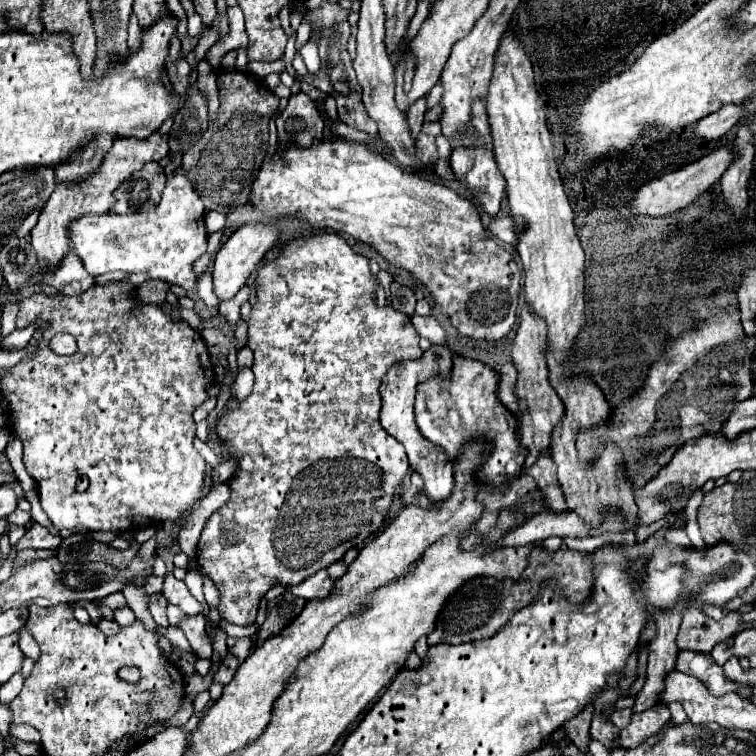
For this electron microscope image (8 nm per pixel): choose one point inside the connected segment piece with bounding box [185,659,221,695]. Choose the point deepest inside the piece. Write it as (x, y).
(194, 684)

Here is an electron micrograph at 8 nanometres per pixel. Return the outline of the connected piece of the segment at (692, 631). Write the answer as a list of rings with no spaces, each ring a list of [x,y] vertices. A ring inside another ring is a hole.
[[[689,606],[683,614],[683,622],[677,636],[679,650],[709,654],[715,644],[725,642],[743,626],[741,616],[741,612],[729,612],[721,622],[715,622],[709,616],[705,616],[699,608]]]

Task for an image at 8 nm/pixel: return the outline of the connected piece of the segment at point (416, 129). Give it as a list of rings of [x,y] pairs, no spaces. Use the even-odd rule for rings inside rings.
[[[421,98],[421,100],[417,100],[417,102],[411,106],[411,110],[409,110],[409,114],[407,114],[407,122],[409,122],[409,128],[411,128],[411,136],[413,136],[413,138],[417,138],[419,132],[421,132],[423,114],[425,114],[425,112],[427,112],[427,108],[425,108],[425,98]]]

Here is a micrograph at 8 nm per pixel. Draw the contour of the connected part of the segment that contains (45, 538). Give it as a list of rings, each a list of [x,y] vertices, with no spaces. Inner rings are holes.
[[[33,524],[25,536],[17,542],[17,548],[19,550],[25,550],[25,548],[55,548],[59,542],[62,542],[63,538],[55,536],[49,532],[49,528],[39,528],[41,524]]]

